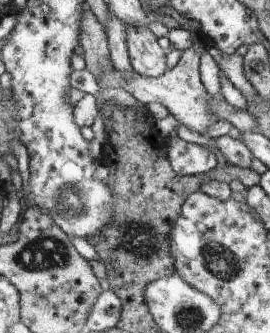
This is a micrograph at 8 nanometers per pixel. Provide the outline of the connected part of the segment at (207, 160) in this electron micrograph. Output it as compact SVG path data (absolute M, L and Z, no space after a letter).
M169 136L169 156L173 170L181 176L206 174L216 168L216 155L199 144L191 144L175 136Z

